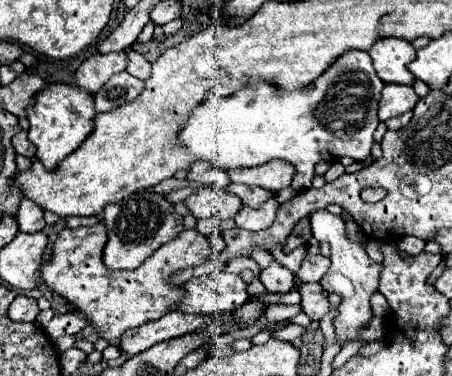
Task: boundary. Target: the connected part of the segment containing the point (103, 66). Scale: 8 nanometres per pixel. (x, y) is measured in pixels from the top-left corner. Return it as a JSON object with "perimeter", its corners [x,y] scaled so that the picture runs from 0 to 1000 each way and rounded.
{"perimeter":[[[277,136],[237,146],[210,141],[206,152],[175,173],[175,184],[162,199],[162,226],[188,237],[192,247],[201,247],[201,258],[210,258],[223,226],[232,226],[232,215],[241,215],[246,199],[277,189],[277,178],[281,178]]]}

